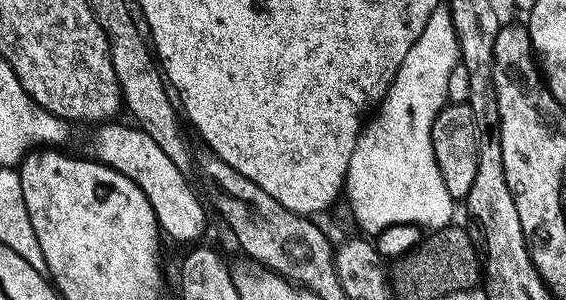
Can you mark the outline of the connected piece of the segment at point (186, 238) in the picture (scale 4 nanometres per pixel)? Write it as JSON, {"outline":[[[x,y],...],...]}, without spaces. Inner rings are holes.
{"outline":[[[107,124],[99,131],[99,154],[98,161],[105,166],[110,166],[112,170],[121,172],[129,180],[133,180],[133,184],[137,184],[145,192],[145,196],[149,196],[149,204],[153,204],[153,212],[159,221],[160,231],[164,235],[167,234],[175,242],[195,242],[191,244],[199,244],[203,238],[203,233],[207,230],[207,210],[203,207],[201,199],[195,195],[195,190],[191,187],[192,179],[183,175],[176,164],[164,153],[164,149],[160,147],[148,136],[145,131],[140,128],[131,126],[117,126],[119,124]]]}

